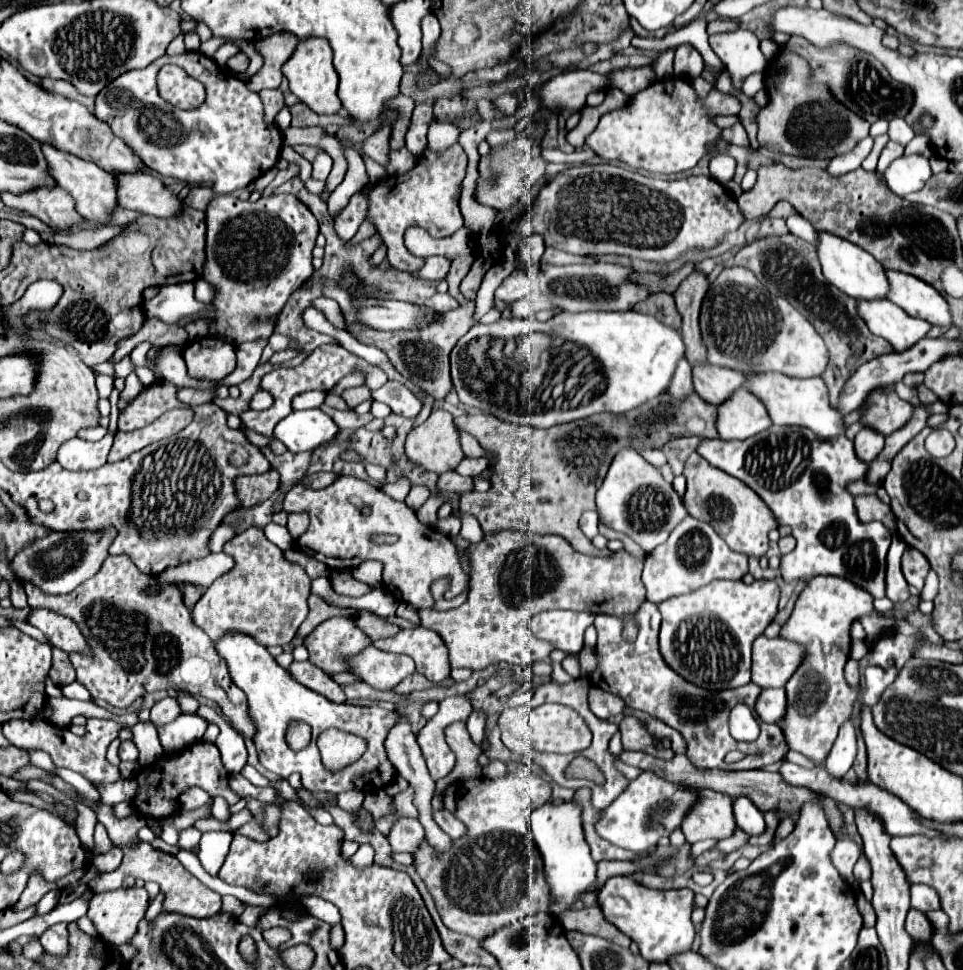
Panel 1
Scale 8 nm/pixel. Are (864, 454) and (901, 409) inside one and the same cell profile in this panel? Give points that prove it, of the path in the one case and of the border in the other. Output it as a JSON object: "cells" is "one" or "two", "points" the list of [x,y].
{"cells":"two","points":[[862,427],[873,429],[873,431],[876,431],[877,433],[880,433],[881,435],[885,436]]}

